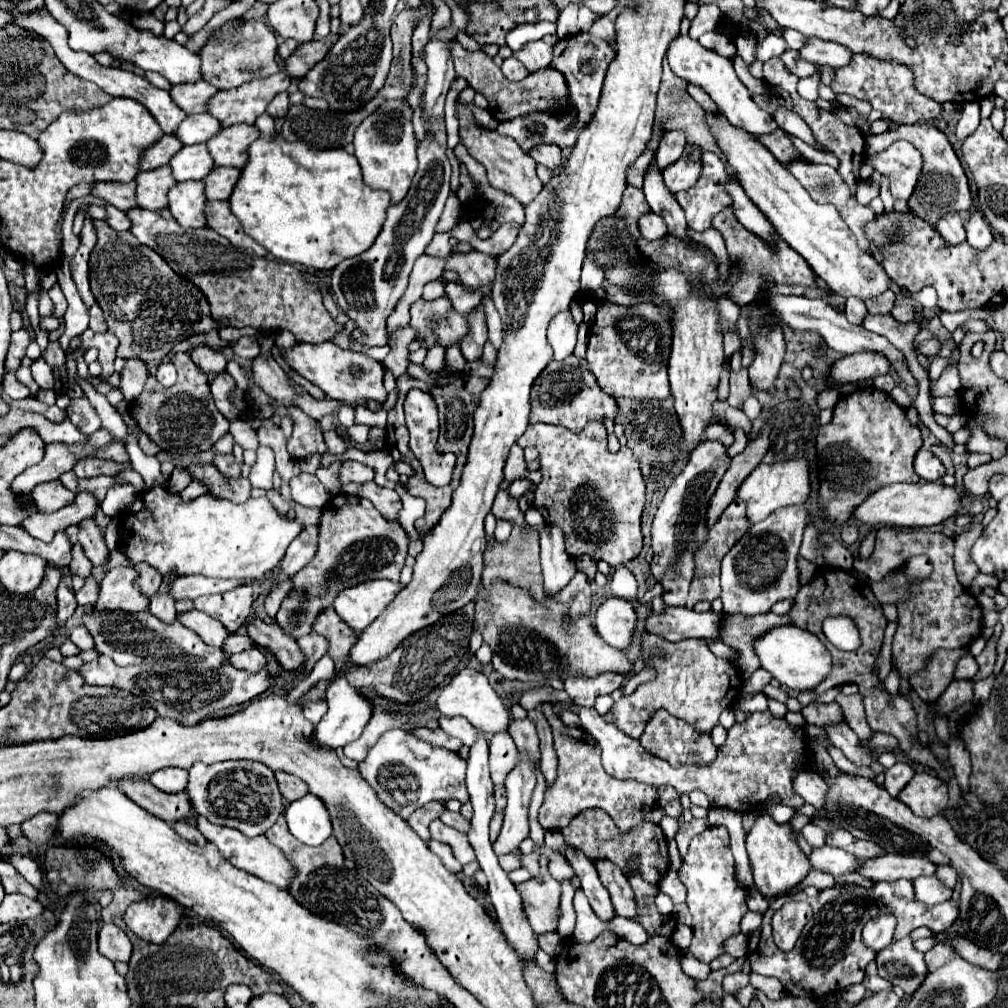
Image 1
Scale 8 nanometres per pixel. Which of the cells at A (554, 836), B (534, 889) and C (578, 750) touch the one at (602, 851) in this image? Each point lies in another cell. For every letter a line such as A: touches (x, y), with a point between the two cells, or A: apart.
A: touches (563, 835)
B: apart
C: touches (609, 817)

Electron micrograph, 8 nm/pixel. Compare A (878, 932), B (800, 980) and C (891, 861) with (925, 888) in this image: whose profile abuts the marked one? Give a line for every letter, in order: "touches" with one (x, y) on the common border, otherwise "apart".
A: apart
B: touches (927, 904)
C: touches (924, 875)

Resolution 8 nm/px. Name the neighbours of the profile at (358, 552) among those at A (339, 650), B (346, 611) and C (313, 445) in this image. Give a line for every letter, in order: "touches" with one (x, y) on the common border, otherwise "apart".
A: touches (318, 615)
B: touches (361, 583)
C: apart

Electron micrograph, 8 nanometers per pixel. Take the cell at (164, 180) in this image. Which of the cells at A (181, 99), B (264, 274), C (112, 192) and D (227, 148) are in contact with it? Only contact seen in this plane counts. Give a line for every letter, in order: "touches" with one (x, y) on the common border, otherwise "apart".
A: apart
B: touches (152, 210)
C: touches (134, 194)
D: apart

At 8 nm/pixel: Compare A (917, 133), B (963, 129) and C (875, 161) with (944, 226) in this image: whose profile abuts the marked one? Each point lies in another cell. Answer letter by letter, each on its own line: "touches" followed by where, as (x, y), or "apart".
A: touches (945, 216)
B: apart
C: apart

